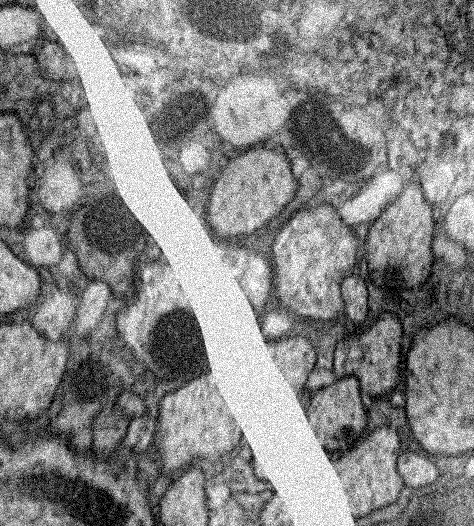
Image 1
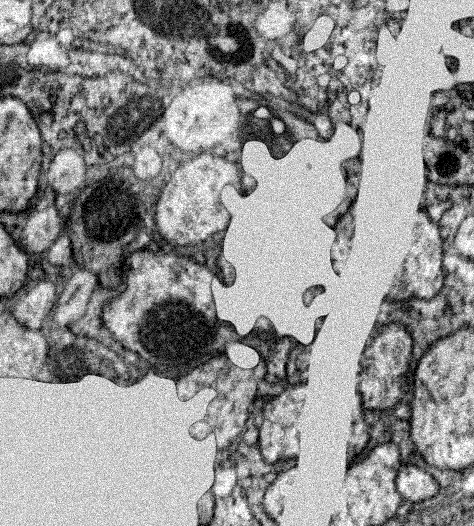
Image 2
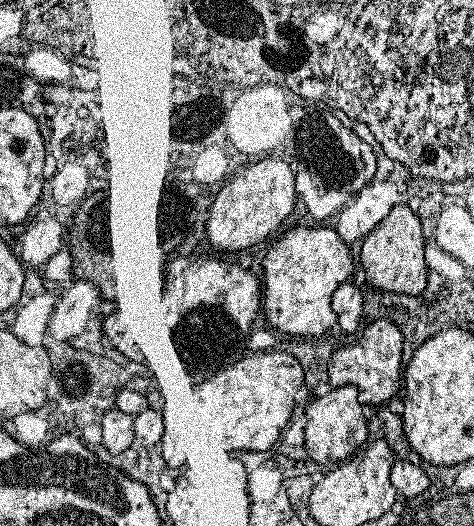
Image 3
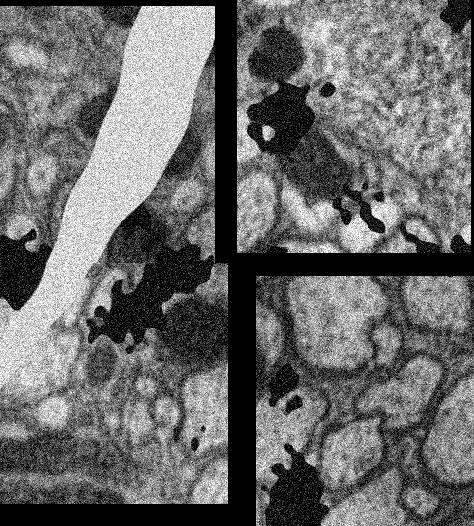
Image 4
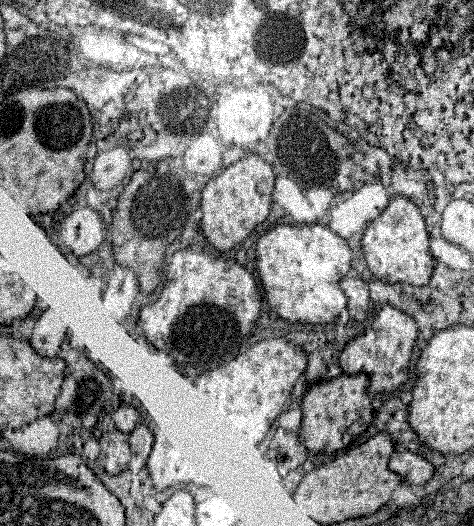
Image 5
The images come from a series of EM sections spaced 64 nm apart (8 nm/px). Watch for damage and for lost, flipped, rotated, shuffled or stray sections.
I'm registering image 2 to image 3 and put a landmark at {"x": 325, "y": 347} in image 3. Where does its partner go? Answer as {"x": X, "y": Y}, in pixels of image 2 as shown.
{"x": 285, "y": 345}

